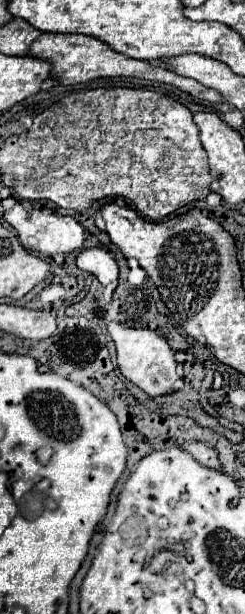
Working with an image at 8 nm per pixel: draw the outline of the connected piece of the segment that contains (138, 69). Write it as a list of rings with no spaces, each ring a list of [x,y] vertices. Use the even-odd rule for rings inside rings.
[[[43,33],[29,49],[31,57],[39,57],[39,59],[47,59],[53,65],[53,73],[55,77],[59,77],[59,81],[63,85],[75,85],[75,83],[85,83],[91,79],[99,79],[99,77],[139,77],[139,79],[149,79],[149,81],[159,81],[159,83],[169,83],[179,87],[181,91],[193,95],[195,99],[205,99],[211,103],[223,103],[223,97],[219,91],[209,89],[205,85],[201,85],[195,79],[189,77],[181,77],[175,75],[171,69],[161,67],[161,65],[151,65],[149,61],[137,61],[131,59],[119,51],[115,51],[113,47],[107,47],[107,43],[103,43],[97,37],[87,37],[87,35],[57,35],[57,33]]]

